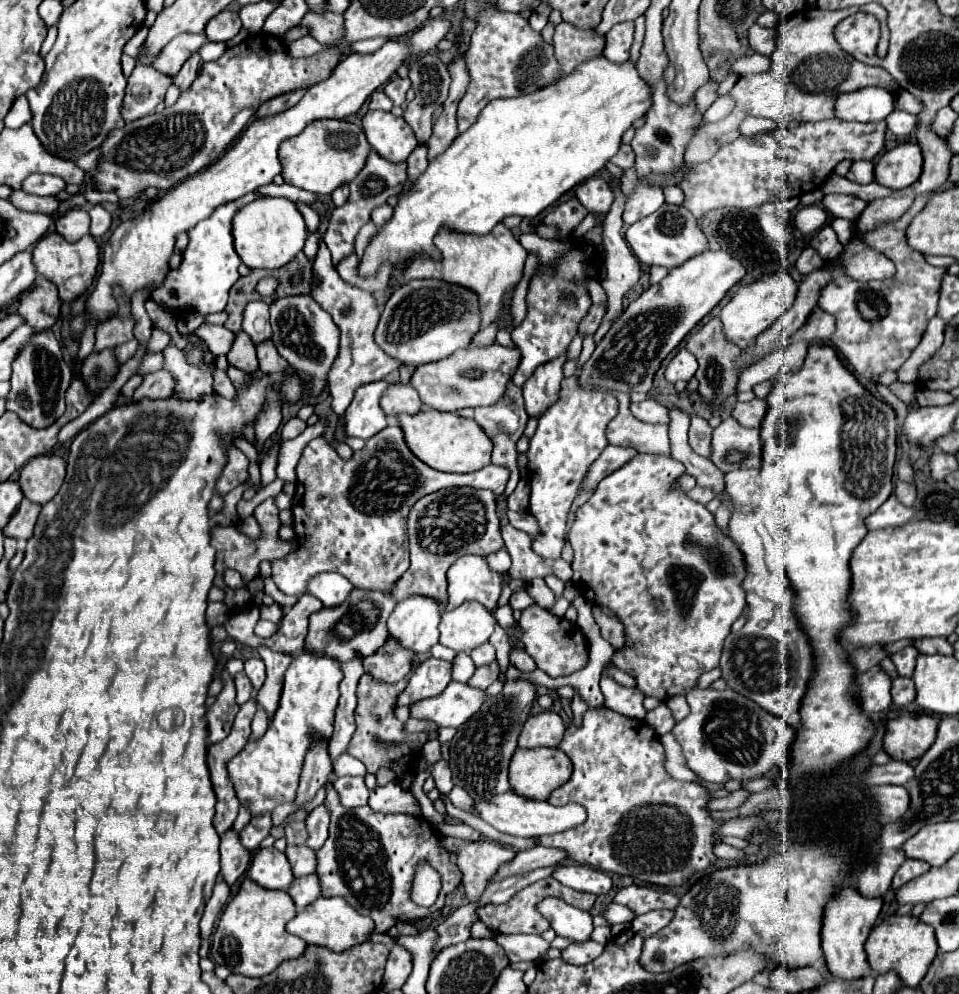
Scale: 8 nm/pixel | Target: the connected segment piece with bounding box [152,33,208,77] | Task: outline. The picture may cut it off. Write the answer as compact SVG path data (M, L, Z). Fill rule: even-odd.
M184 33L184 37L174 37L154 59L154 67L166 75L176 75L180 67L206 43L206 35L190 35Z

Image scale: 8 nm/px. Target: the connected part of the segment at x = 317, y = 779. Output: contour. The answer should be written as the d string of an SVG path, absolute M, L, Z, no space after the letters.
M314 739L304 757L302 777L294 803L296 805L308 803L316 795L316 791L330 779L330 775L332 775L332 763L328 757L328 743L322 739Z

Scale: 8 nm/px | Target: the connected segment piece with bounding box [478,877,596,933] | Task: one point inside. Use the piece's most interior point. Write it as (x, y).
(520, 915)

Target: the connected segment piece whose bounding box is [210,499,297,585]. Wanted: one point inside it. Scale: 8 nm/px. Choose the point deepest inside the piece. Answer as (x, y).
(235, 550)

